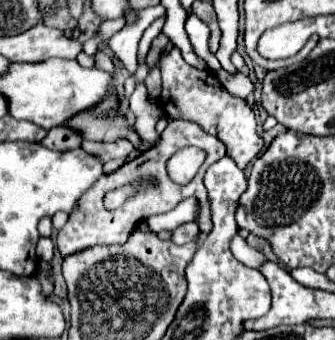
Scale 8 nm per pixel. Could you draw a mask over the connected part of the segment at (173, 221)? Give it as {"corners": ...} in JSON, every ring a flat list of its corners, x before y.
{"corners":[[186,198,182,200,176,208,168,210,166,214,156,214,156,216,148,216,146,224,152,232,162,232,162,230,174,230,180,224,192,222,198,218,198,200,196,198]]}

